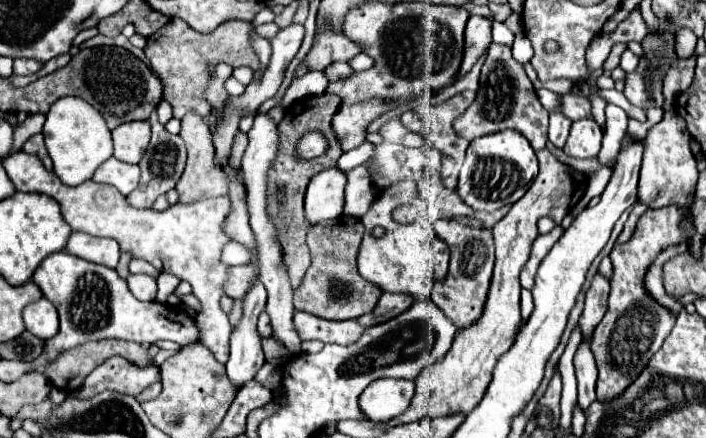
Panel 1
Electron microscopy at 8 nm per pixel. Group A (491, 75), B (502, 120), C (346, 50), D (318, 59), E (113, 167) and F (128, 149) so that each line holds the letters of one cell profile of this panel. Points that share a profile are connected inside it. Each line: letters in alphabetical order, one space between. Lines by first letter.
A B
C D
E
F

